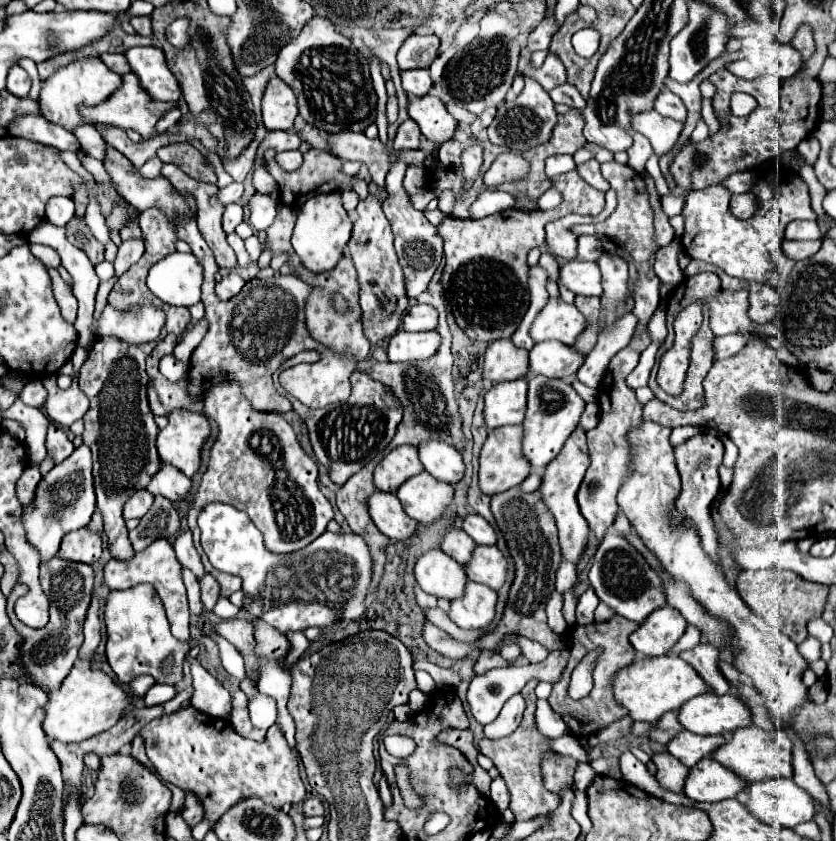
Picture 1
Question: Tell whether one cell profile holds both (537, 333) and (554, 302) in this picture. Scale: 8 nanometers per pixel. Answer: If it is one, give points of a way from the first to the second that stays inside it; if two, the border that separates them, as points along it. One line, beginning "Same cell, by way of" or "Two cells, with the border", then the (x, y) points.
Same cell, by way of (548, 318)

